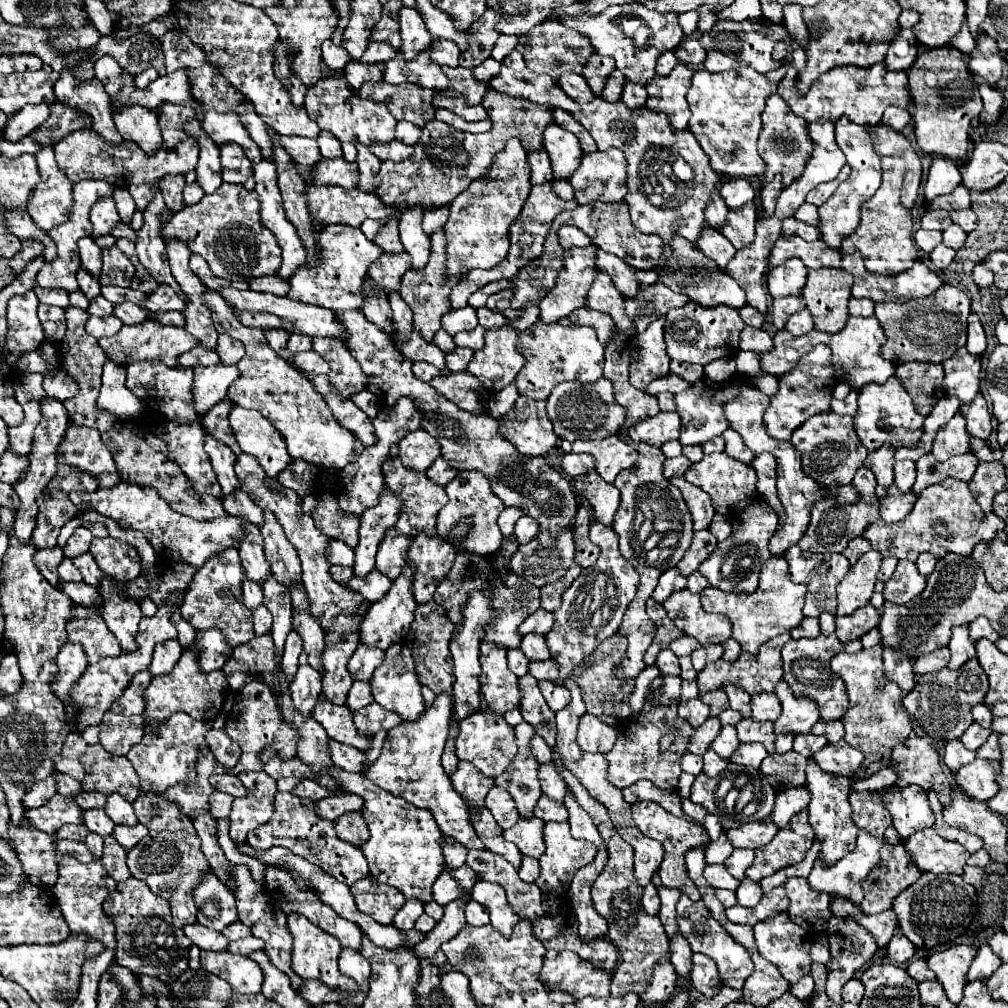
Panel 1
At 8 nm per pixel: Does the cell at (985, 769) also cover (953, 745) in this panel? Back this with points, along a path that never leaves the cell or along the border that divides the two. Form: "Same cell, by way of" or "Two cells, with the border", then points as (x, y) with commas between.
Two cells, with the border (954, 775), (966, 764), (974, 762), (977, 757)

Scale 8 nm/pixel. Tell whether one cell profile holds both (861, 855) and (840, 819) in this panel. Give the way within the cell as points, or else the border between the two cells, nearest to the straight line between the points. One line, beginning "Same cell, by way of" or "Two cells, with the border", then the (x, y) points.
Two cells, with the border (819, 859), (822, 859), (825, 865), (836, 865), (840, 859), (856, 848), (856, 840), (861, 829)

